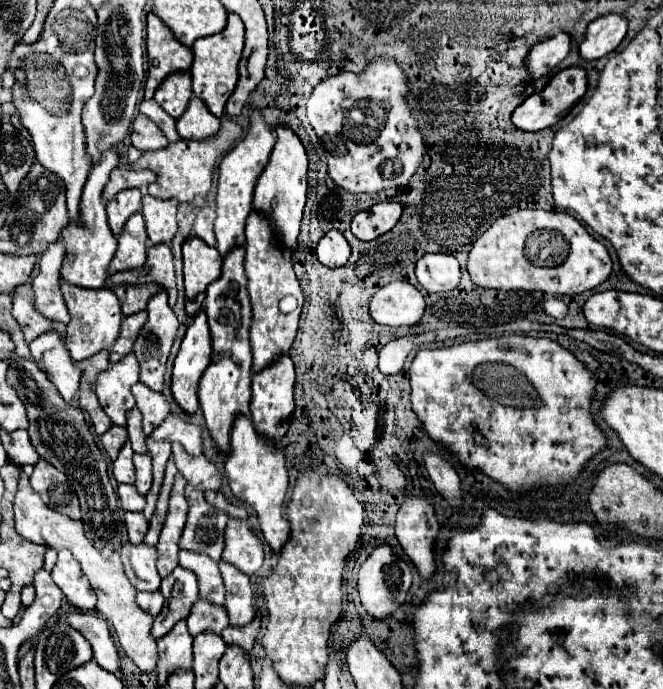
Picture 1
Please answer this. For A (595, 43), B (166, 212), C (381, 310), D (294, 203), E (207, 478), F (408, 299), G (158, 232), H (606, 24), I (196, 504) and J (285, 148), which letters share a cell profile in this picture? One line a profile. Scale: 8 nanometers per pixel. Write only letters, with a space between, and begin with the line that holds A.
A H
B G
C F
D J
E
I

